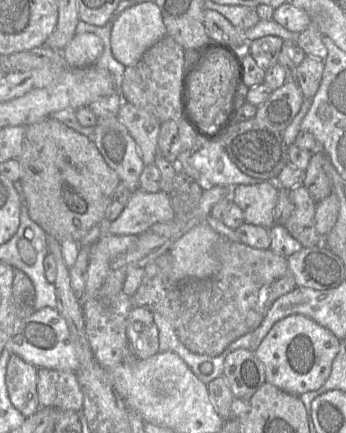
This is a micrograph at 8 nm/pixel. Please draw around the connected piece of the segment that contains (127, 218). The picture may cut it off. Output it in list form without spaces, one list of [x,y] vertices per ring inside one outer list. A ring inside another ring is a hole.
[[[138,187],[134,190],[121,214],[112,222],[106,222],[104,233],[112,235],[139,235],[156,223],[170,222],[175,218],[168,193],[149,193]]]

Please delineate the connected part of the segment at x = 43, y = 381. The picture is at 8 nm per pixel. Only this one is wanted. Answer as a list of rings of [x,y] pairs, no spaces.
[[[38,368],[37,393],[40,407],[80,412],[84,396],[76,372]]]

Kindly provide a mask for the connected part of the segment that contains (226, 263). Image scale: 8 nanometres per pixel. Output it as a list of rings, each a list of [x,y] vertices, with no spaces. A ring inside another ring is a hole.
[[[221,236],[217,256],[219,269],[213,276],[189,279],[166,252],[144,266],[142,283],[131,297],[133,307],[147,308],[168,319],[188,350],[212,357],[258,328],[274,301],[296,287],[287,257],[270,249],[256,249]]]

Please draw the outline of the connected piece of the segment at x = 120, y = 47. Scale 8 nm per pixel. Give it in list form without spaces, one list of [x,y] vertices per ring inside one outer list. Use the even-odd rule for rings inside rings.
[[[143,2],[126,8],[115,19],[110,36],[114,58],[125,67],[135,65],[142,55],[155,43],[167,35],[161,11],[154,2]]]

